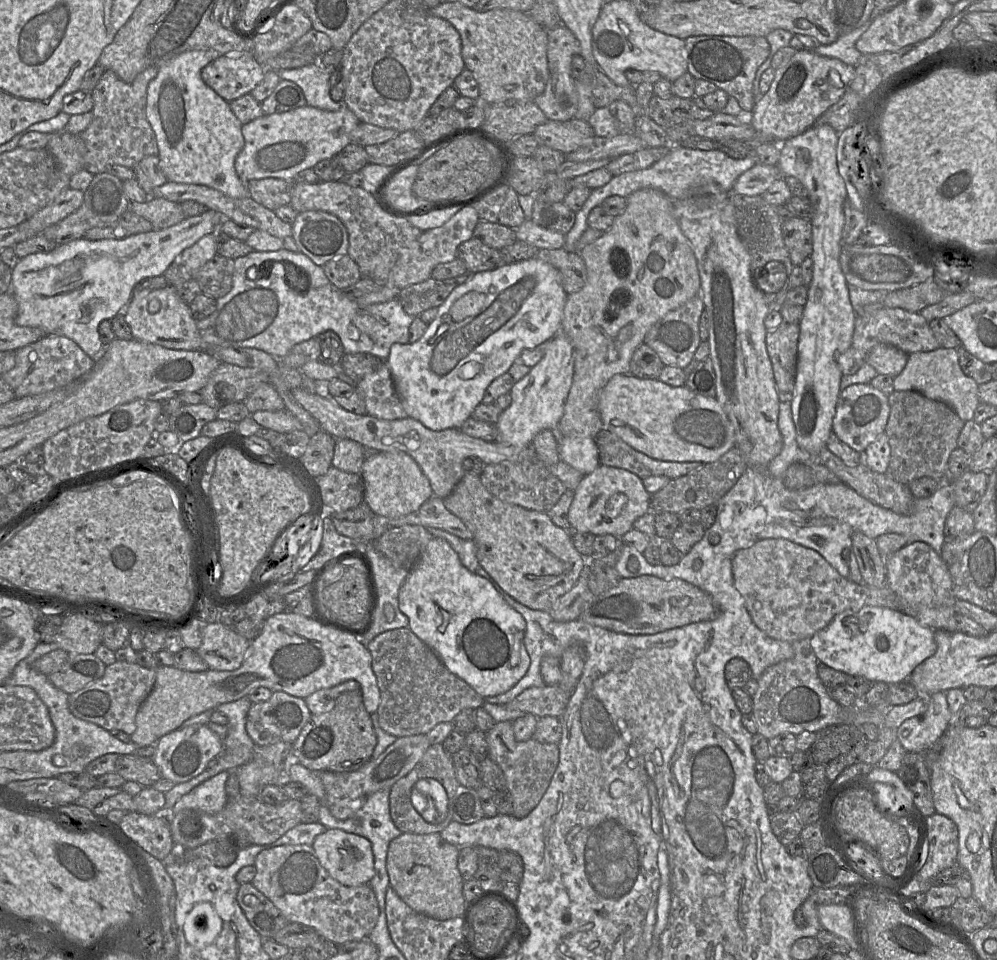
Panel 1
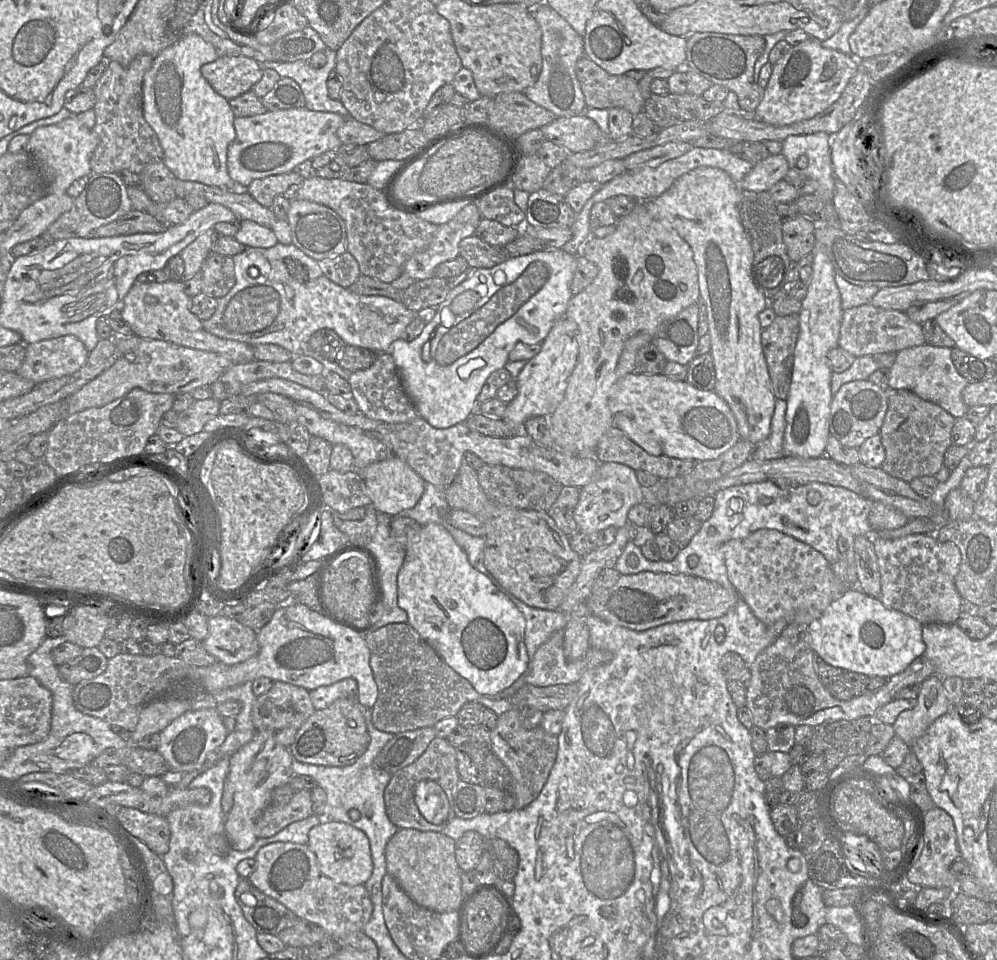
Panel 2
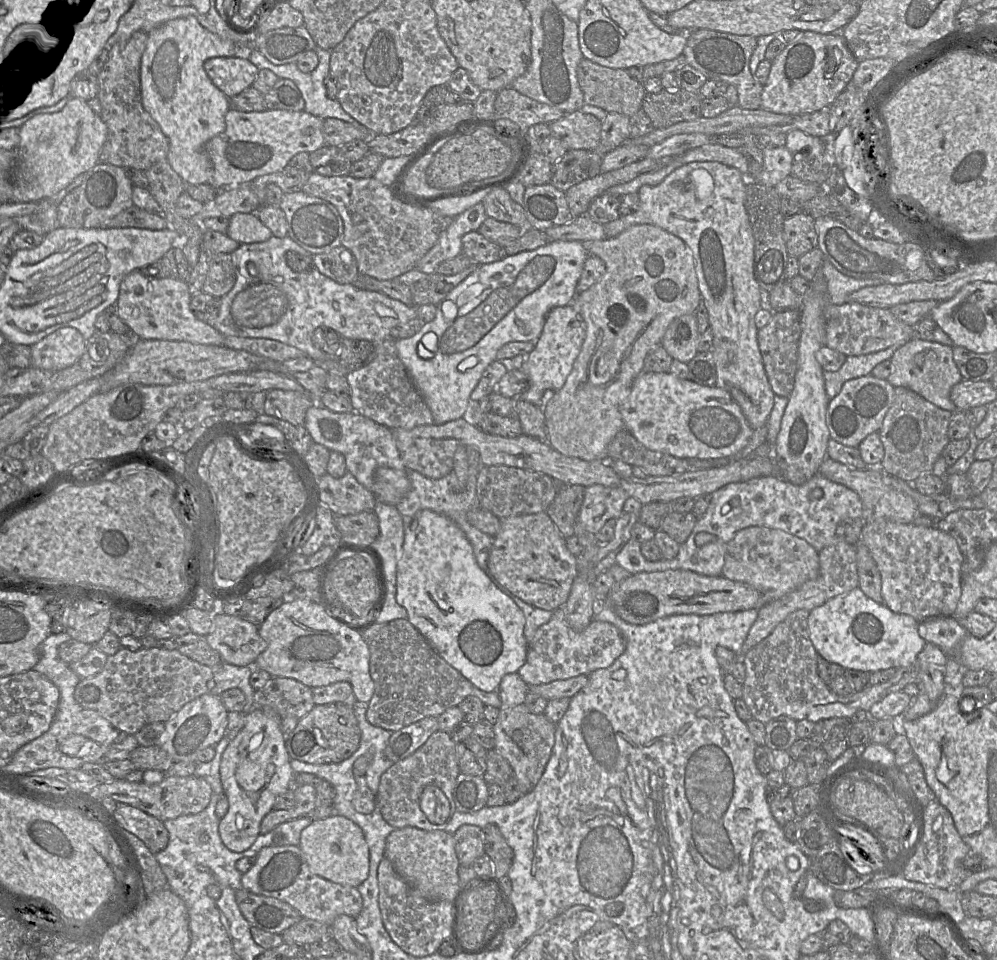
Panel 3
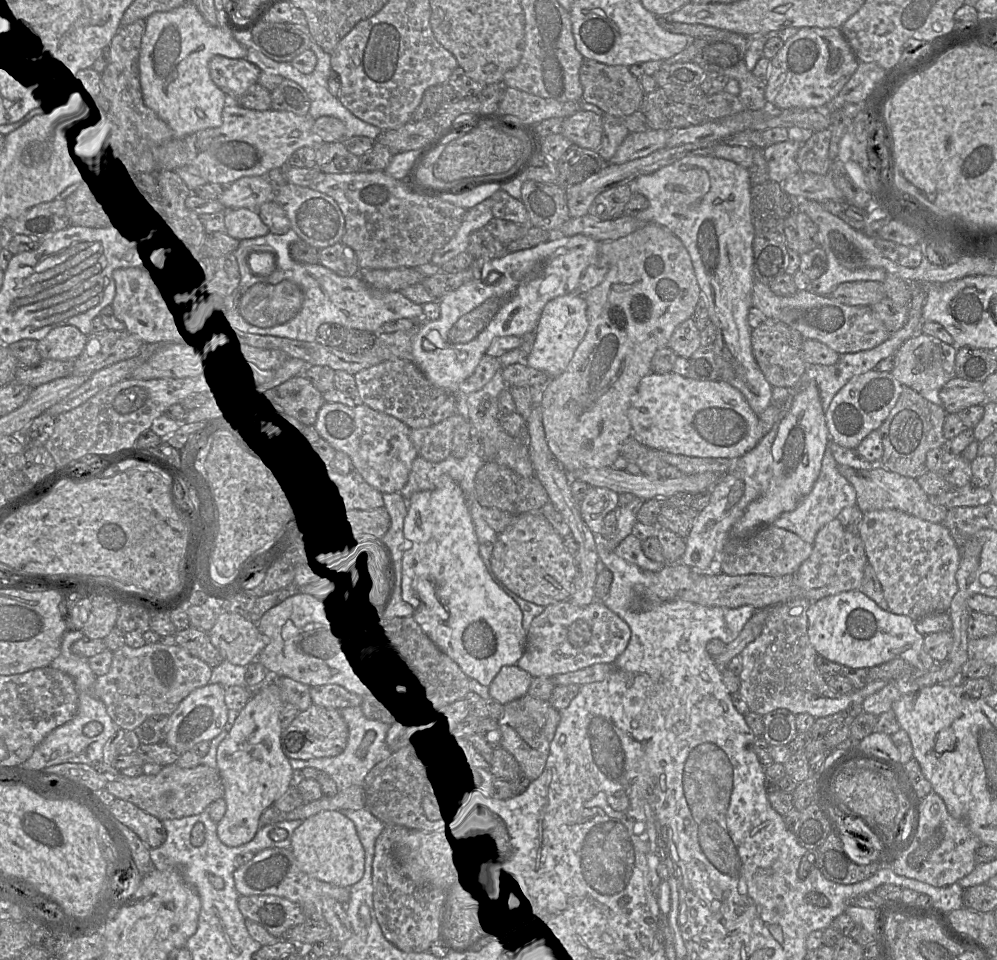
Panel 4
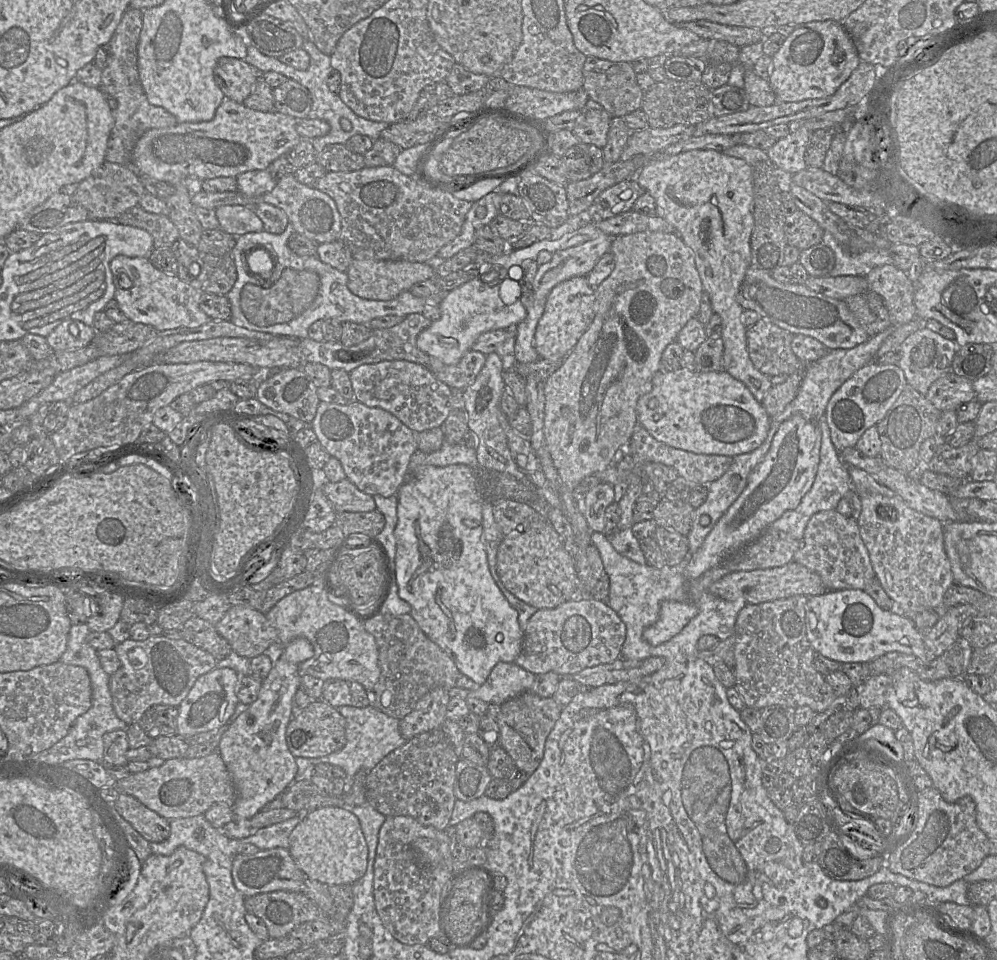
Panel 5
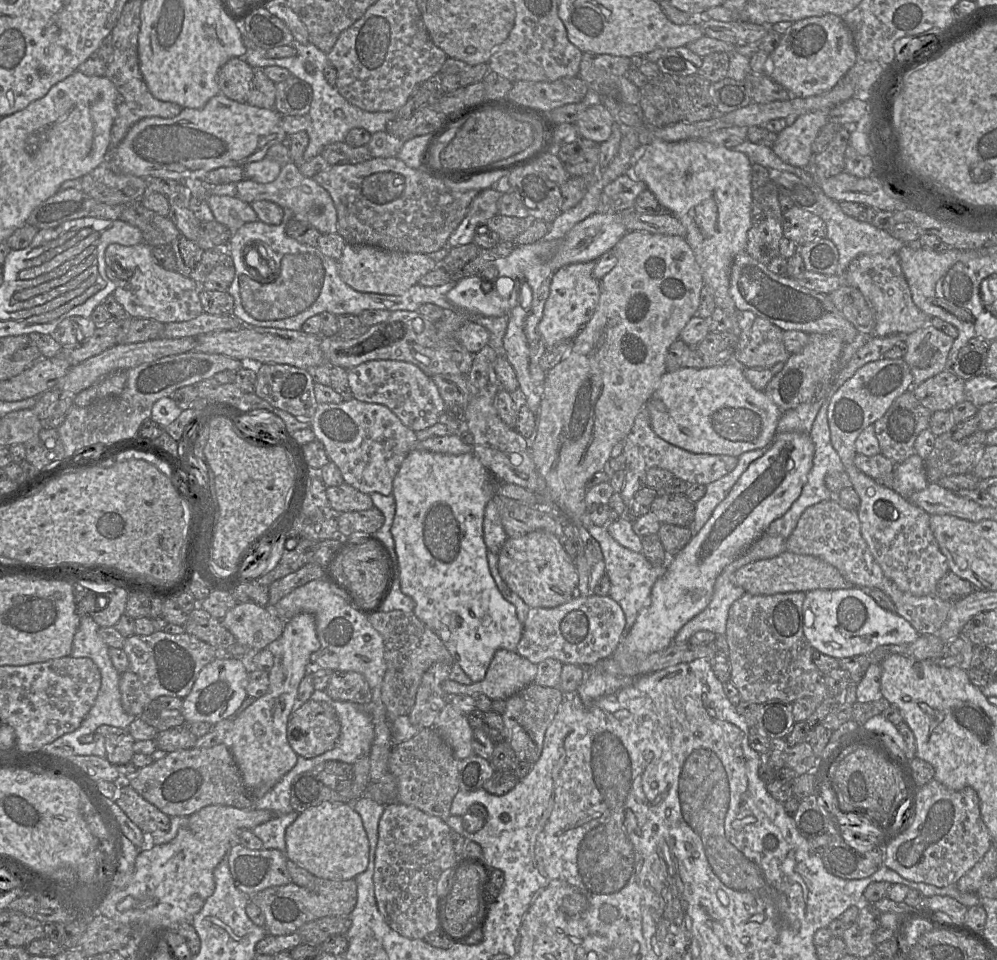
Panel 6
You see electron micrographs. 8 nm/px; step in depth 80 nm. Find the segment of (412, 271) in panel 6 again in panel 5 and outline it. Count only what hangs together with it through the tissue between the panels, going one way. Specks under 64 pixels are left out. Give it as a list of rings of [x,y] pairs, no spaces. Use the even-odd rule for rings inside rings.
[[[352,259],[347,271],[348,288],[361,298],[369,300],[390,300],[416,283],[435,277],[434,268],[426,262],[405,260]]]

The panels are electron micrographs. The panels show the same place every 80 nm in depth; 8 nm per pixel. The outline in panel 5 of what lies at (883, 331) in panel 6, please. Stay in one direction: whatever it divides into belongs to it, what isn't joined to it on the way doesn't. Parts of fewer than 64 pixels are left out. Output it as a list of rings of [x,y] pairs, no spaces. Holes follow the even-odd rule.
[[[888,264],[872,269],[865,278],[868,289],[882,297],[893,327],[917,318],[914,284],[906,272]]]

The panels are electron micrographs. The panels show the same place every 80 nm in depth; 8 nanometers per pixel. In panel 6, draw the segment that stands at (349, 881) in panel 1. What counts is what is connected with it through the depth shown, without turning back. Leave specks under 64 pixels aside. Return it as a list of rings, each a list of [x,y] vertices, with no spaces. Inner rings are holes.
[[[325,801],[301,812],[285,833],[286,856],[318,878],[349,880],[367,869],[369,841],[351,803]]]

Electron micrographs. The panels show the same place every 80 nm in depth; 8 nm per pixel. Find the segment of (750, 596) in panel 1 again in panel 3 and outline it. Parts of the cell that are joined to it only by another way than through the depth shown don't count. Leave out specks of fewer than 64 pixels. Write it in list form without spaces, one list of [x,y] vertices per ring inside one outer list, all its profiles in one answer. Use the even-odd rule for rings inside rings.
[[[751,526],[738,531],[726,543],[722,575],[757,590],[770,603],[801,587],[819,574],[818,551],[807,541],[780,529]]]

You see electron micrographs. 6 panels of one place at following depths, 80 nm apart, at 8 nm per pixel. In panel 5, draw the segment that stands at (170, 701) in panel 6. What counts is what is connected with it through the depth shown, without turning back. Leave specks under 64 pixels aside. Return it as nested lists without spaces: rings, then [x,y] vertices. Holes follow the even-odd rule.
[[[156,705],[143,714],[138,724],[145,734],[154,740],[160,736],[177,734],[177,716],[177,707]]]

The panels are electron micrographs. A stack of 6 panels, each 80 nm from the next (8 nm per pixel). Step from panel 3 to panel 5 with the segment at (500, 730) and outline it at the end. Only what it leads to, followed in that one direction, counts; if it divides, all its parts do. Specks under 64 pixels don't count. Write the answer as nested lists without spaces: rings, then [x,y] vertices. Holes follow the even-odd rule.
[[[531,691],[522,692],[501,704],[496,718],[500,730],[499,745],[512,758],[518,770],[530,775],[537,769],[543,757],[545,741],[561,709],[553,697],[541,697]]]

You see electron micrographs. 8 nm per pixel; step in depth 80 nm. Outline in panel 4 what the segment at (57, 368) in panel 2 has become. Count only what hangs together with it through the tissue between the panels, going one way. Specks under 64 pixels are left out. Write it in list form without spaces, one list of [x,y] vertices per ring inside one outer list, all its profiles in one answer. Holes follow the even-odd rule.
[[[65,325],[53,329],[45,338],[38,341],[38,351],[43,360],[75,360],[87,343],[87,335],[77,327]]]

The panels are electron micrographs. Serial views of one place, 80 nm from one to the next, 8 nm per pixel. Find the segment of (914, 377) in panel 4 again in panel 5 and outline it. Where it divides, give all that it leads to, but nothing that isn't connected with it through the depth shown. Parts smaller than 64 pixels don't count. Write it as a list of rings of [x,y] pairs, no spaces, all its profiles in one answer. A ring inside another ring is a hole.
[[[922,324],[899,347],[898,366],[904,372],[908,385],[925,396],[933,382],[952,370],[952,362],[959,348],[956,342],[944,338]]]

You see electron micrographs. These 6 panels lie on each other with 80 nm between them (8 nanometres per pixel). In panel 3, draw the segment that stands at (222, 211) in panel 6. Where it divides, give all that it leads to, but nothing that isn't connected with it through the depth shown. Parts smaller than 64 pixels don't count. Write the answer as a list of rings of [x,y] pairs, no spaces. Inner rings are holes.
[[[236,213],[229,218],[226,235],[239,244],[264,242],[273,235],[256,213]]]

